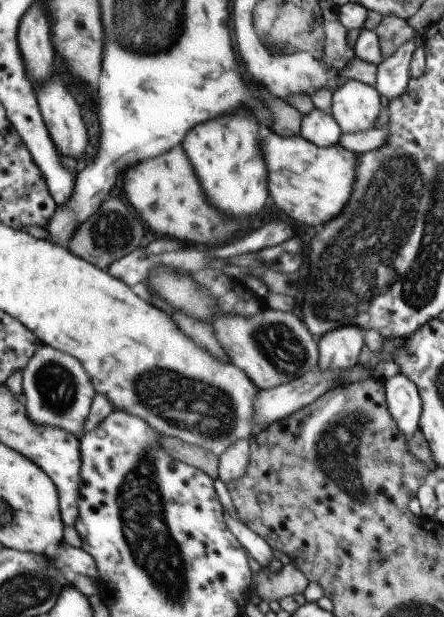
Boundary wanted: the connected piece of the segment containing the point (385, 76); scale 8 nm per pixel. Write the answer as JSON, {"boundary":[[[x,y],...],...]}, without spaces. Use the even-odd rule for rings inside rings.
{"boundary":[[[414,41],[402,43],[390,57],[382,58],[376,69],[374,87],[387,101],[400,97],[409,80],[409,61],[414,51]]]}

